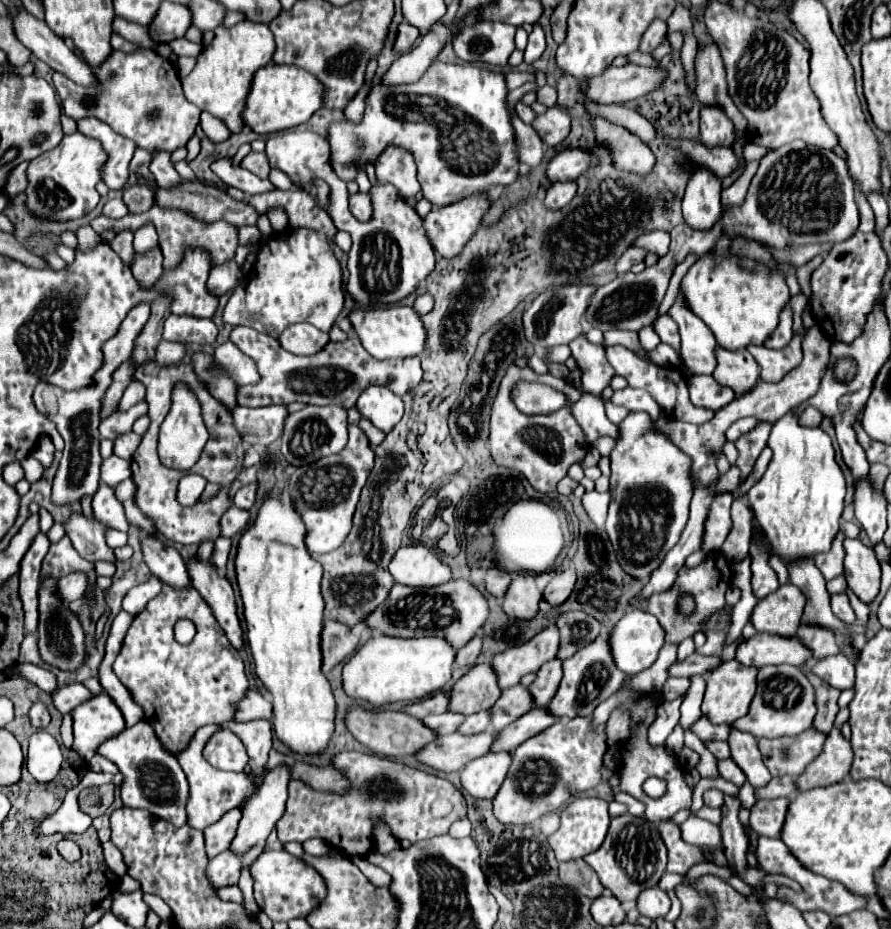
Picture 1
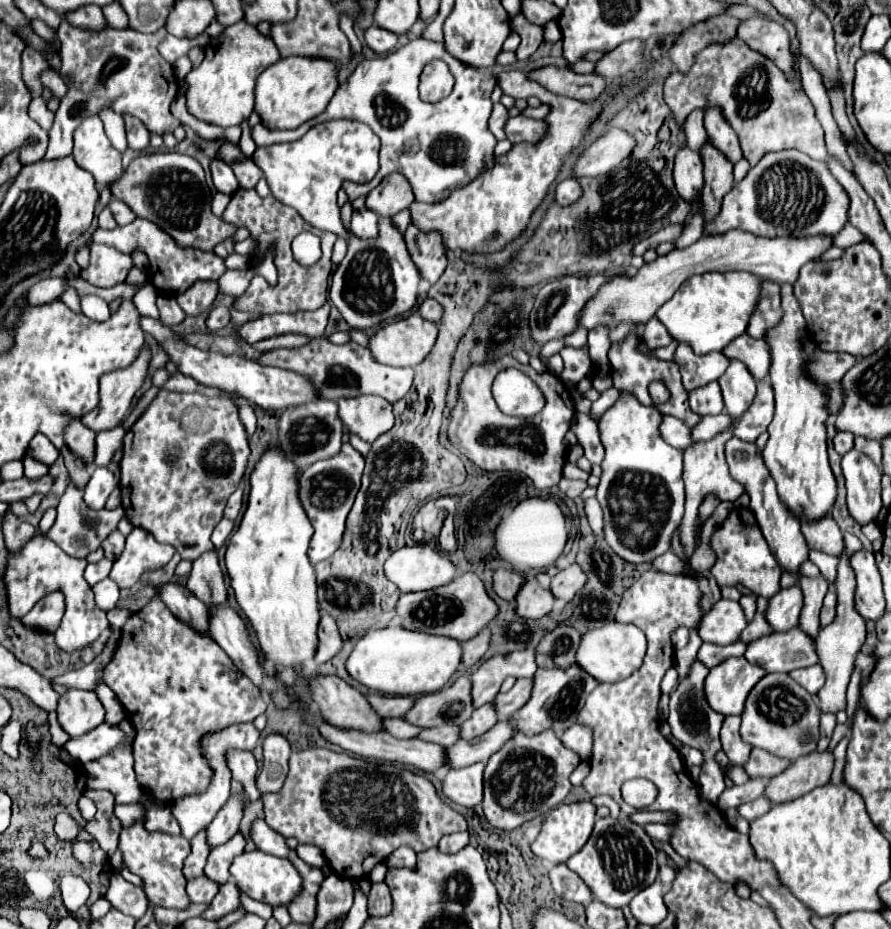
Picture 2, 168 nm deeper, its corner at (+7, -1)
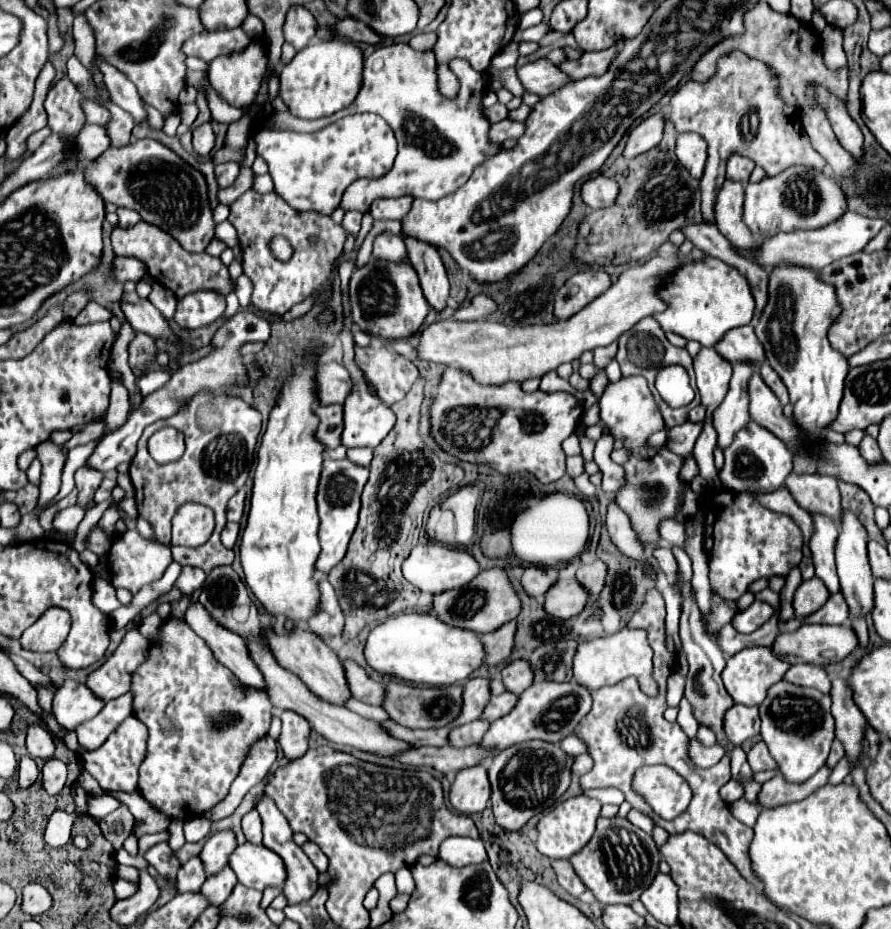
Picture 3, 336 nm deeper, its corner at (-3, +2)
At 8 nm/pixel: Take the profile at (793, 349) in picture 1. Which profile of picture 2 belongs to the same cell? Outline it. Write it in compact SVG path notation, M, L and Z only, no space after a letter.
M742 334L734 342L730 342L730 346L726 346L724 354L728 358L744 362L756 380L766 378L770 372L770 366L772 366L772 352L770 352L768 342L754 340L754 338L750 338L750 334Z

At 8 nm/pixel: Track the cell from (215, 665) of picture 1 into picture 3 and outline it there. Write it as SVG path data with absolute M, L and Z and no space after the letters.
M168 619L160 631L160 639L156 645L150 647L150 657L144 665L138 667L138 671L132 675L132 691L134 691L134 715L148 727L150 731L150 737L148 737L148 751L146 751L146 759L142 761L140 765L140 779L138 779L138 787L140 787L140 793L142 797L158 811L162 811L168 819L182 819L182 821L188 821L188 819L194 819L194 817L200 817L204 815L206 811L210 811L214 805L218 805L226 795L228 795L228 789L232 785L232 781L236 779L236 775L240 773L240 767L244 763L244 759L248 757L248 751L250 747L260 741L262 737L268 735L268 729L270 729L270 721L272 721L272 705L270 705L270 699L264 691L244 691L244 687L240 687L240 683L236 683L236 679L232 679L232 671L228 671L222 663L216 661L216 657L212 655L210 647L204 643L202 637L198 637L190 627L188 623L184 621L178 621L178 619Z

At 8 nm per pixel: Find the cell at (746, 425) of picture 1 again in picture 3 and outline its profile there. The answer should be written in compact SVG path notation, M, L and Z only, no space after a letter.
M682 423L682 425L676 425L676 427L670 427L668 429L668 439L666 439L666 447L680 455L680 457L686 457L690 455L690 451L694 449L694 443L700 435L700 425L702 423Z

